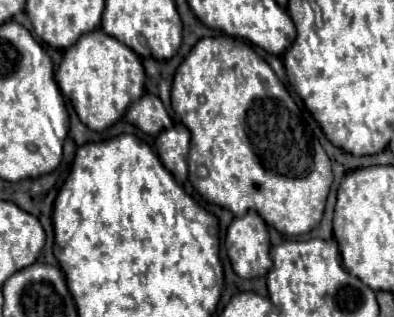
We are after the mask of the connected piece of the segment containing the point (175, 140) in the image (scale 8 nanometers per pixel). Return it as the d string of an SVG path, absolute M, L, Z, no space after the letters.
M176 124L156 138L156 152L160 160L180 184L188 180L188 146L190 134L184 124Z

